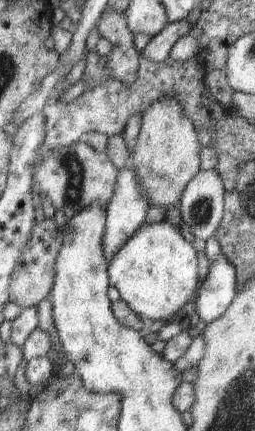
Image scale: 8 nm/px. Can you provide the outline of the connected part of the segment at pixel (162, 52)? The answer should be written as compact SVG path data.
M188 20L172 22L166 25L156 37L151 37L149 43L140 52L142 59L165 62L169 59L170 50L181 37L189 35L195 27Z

